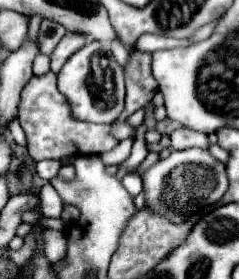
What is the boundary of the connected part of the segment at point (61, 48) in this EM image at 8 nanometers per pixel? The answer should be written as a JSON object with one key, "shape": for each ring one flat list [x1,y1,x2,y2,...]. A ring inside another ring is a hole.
{"shape":[[66,32,66,36,60,40,60,44,56,46,56,50,52,52,52,72,58,72,64,62,70,58,72,52,80,50,82,46,86,46,90,42,90,38,86,34,72,34,72,32]]}

